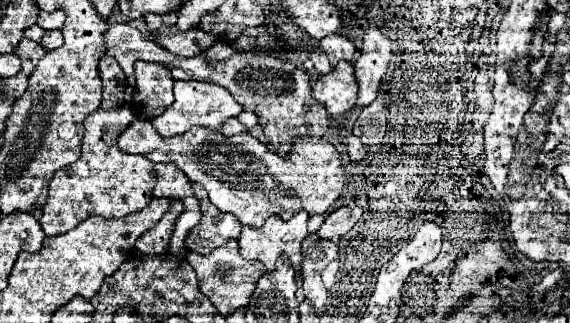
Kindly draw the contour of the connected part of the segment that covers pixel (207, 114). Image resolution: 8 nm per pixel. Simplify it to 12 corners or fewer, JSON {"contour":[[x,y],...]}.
{"contour":[[175,81],[151,119],[166,138],[195,125],[221,131],[243,107],[225,87]]}

